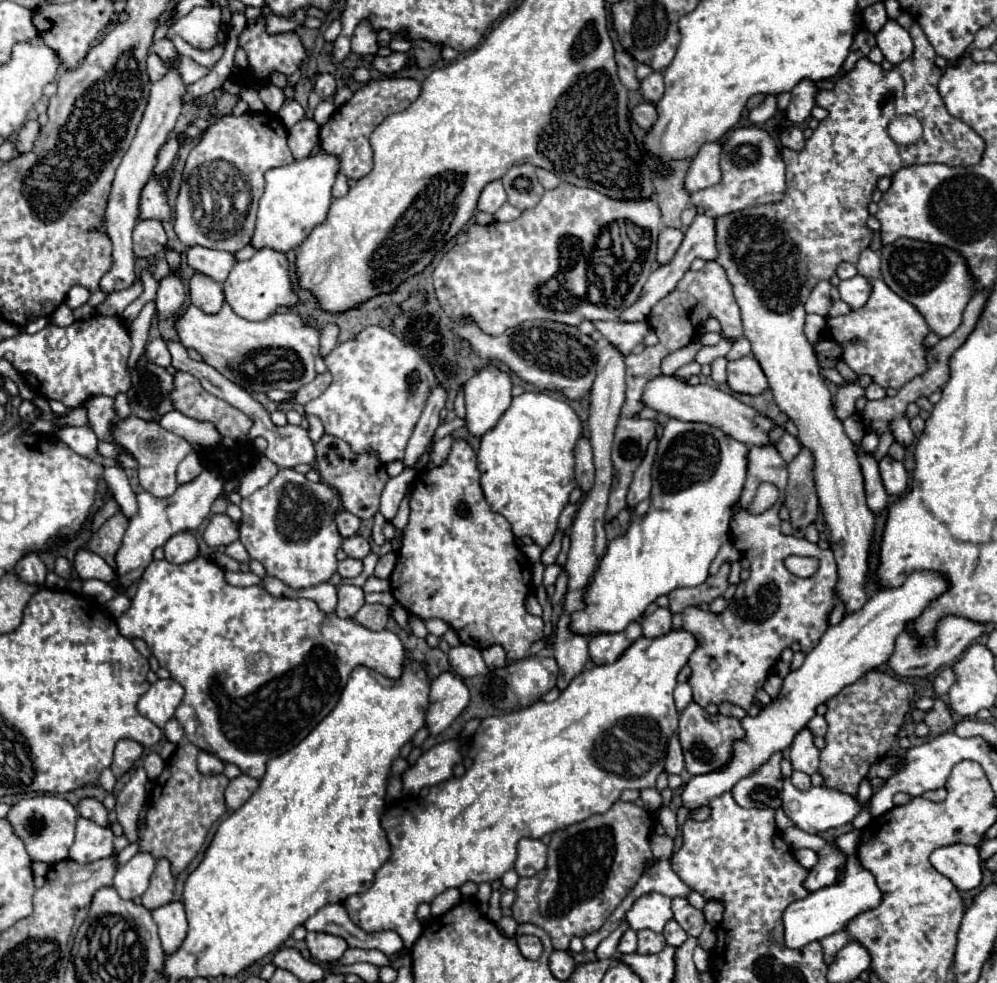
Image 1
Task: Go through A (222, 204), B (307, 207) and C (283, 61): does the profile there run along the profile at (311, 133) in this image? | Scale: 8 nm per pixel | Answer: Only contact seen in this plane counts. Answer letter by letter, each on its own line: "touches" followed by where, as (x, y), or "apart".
A: touches (288, 144)
B: touches (302, 158)
C: apart

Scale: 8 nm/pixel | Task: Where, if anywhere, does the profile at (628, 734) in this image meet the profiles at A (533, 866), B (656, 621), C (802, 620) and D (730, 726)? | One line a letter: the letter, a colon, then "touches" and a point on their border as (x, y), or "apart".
A: touches (517, 845)
B: touches (658, 636)
C: touches (695, 642)
D: touches (678, 722)

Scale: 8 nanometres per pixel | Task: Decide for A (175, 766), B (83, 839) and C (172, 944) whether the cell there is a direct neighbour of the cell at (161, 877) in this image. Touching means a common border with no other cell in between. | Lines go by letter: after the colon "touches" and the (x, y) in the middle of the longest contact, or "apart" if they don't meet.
A: touches (169, 866)
B: apart
C: touches (162, 906)

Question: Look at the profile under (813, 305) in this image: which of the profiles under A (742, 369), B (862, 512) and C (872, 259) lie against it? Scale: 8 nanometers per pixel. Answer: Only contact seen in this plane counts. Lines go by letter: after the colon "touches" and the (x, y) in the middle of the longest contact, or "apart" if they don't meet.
A: apart
B: touches (810, 292)
C: apart

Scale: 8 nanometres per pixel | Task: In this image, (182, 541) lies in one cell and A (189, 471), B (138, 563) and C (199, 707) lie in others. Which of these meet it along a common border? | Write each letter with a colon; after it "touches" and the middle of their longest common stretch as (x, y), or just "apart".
A: apart
B: touches (174, 534)
C: touches (180, 563)

